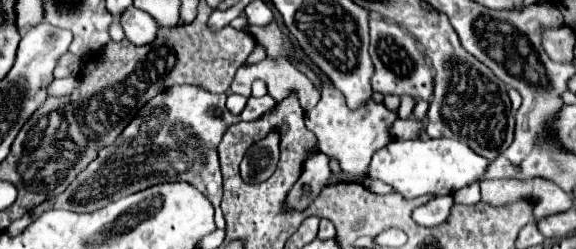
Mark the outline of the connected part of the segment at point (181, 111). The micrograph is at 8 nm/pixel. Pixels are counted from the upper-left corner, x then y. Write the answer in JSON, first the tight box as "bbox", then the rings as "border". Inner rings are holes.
{"bbox":[53,86,277,212],"border":[[[173,86],[163,90],[147,102],[121,136],[111,146],[103,148],[97,160],[93,160],[69,188],[55,198],[53,206],[73,212],[95,212],[109,202],[165,182],[189,182],[201,190],[213,206],[219,206],[223,192],[217,146],[225,130],[241,120],[257,120],[277,104],[269,94],[263,98],[249,98],[245,110],[239,116],[233,116],[225,108],[225,100],[227,94],[209,94],[199,86]],[[175,152],[181,154],[181,160],[169,160],[169,156],[165,156]]]}

